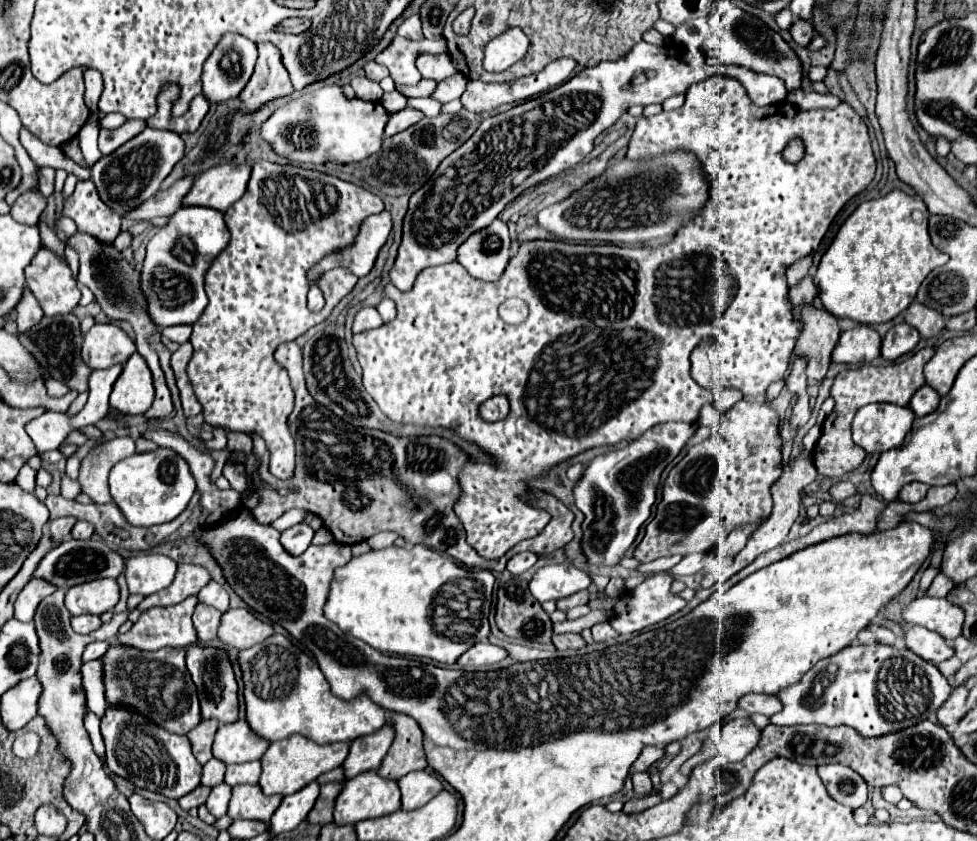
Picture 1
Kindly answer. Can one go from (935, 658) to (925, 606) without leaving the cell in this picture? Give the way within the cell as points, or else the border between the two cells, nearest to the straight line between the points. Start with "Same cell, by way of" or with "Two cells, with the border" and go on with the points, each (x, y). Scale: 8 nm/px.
Two cells, with the border (908, 626), (917, 625), (928, 628), (933, 632), (937, 632), (937, 634), (940, 634), (943, 638), (945, 638), (945, 640), (948, 643), (952, 644)

